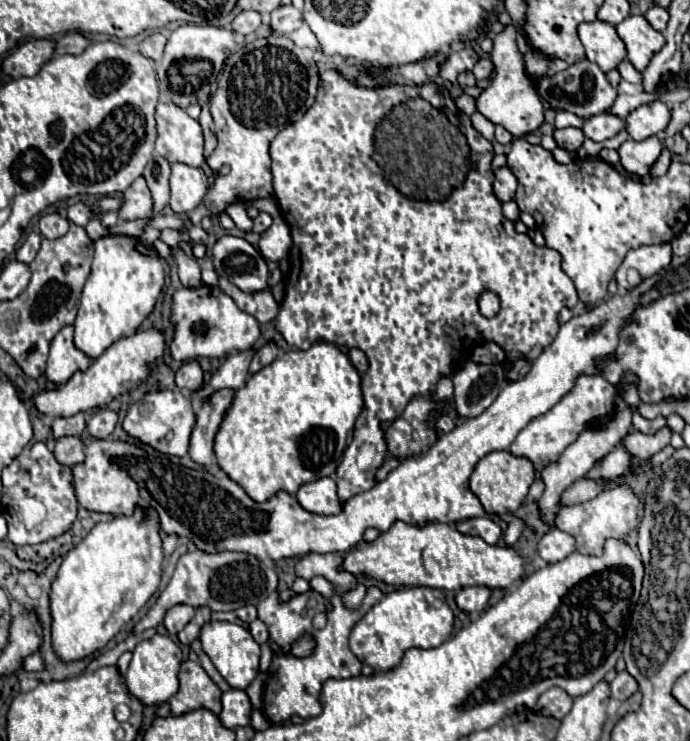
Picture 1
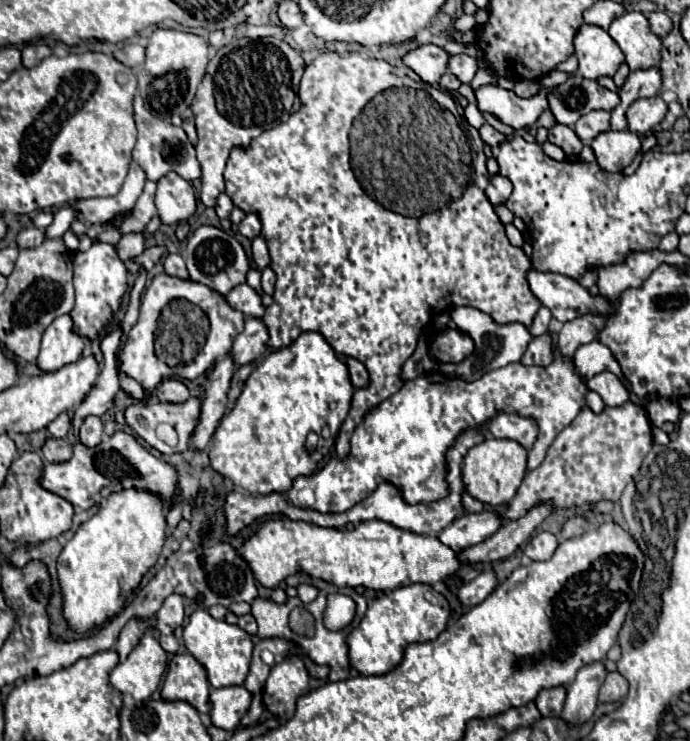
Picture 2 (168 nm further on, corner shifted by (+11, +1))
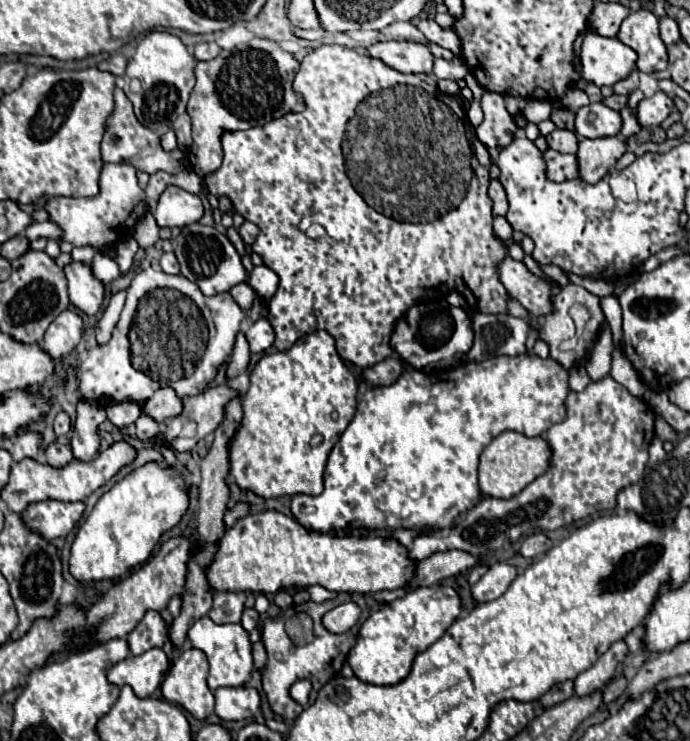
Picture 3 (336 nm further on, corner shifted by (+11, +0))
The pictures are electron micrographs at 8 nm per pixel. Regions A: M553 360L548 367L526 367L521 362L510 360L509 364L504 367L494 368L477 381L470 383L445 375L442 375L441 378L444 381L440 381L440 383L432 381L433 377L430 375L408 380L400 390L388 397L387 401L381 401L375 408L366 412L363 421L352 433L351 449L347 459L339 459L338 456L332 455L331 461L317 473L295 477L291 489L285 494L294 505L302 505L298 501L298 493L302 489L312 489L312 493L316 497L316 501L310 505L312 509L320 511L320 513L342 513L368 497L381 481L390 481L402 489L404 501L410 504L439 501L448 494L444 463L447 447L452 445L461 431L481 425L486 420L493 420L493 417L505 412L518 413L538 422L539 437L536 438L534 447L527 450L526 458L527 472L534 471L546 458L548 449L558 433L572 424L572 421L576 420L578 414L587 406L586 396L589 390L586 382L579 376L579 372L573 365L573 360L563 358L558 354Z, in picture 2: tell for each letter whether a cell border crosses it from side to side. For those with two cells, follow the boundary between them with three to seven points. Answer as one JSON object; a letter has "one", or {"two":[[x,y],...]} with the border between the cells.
{"A":"one"}

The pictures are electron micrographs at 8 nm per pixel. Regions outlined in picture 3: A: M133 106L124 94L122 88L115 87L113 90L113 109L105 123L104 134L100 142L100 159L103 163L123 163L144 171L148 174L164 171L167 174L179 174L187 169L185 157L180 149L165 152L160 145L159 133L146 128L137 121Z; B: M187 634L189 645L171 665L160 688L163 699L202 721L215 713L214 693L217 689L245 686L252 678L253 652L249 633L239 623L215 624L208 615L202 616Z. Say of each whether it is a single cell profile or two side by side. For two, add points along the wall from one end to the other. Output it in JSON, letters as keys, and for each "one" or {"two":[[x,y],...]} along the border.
{"A":"one","B":{"two":[[189,645],[197,647],[206,656],[208,664],[206,682],[213,693]]}}

